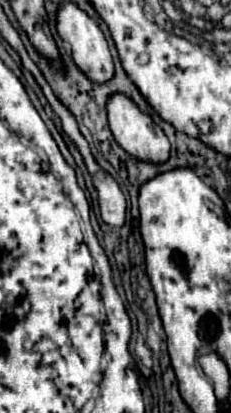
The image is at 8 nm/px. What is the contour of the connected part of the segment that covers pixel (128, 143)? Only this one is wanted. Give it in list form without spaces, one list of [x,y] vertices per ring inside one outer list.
[[[124,94],[112,96],[108,100],[108,104],[106,104],[106,110],[108,110],[108,122],[110,122],[110,130],[114,134],[114,140],[130,156],[134,156],[136,160],[142,160],[142,162],[152,162],[152,164],[162,164],[162,162],[168,160],[168,156],[170,156],[170,142],[168,142],[166,134],[128,96],[124,96]]]

